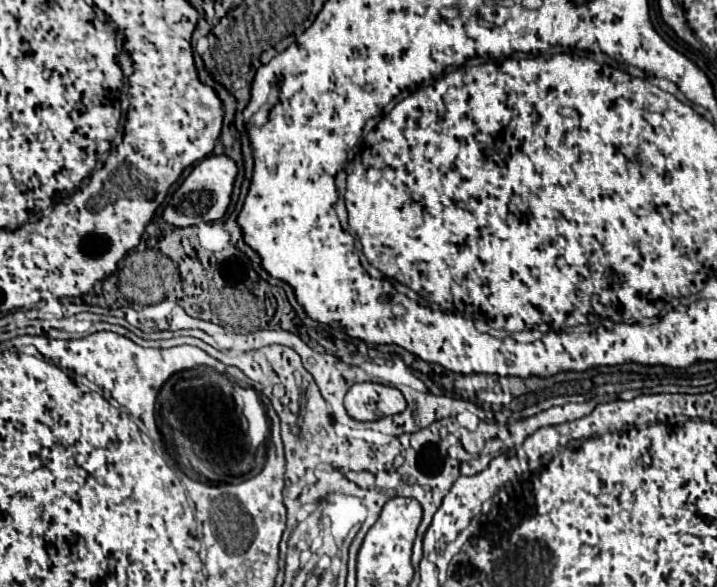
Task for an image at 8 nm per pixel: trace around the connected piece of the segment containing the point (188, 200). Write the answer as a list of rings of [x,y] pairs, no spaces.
[[[226,154],[206,156],[204,160],[200,160],[194,166],[190,176],[172,194],[172,198],[170,198],[170,202],[164,210],[164,220],[172,226],[194,226],[194,224],[200,224],[200,222],[220,220],[230,206],[236,176],[238,176],[238,166]]]

